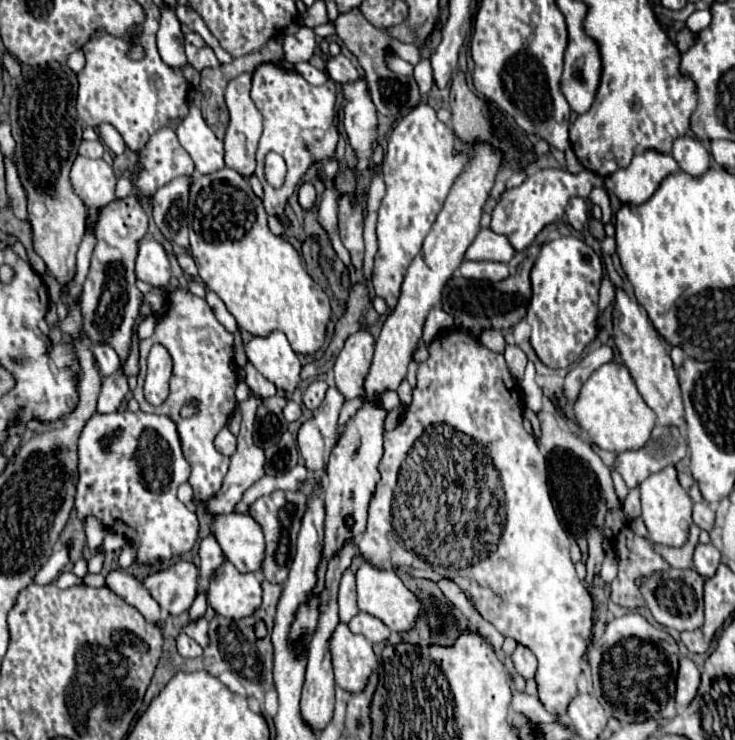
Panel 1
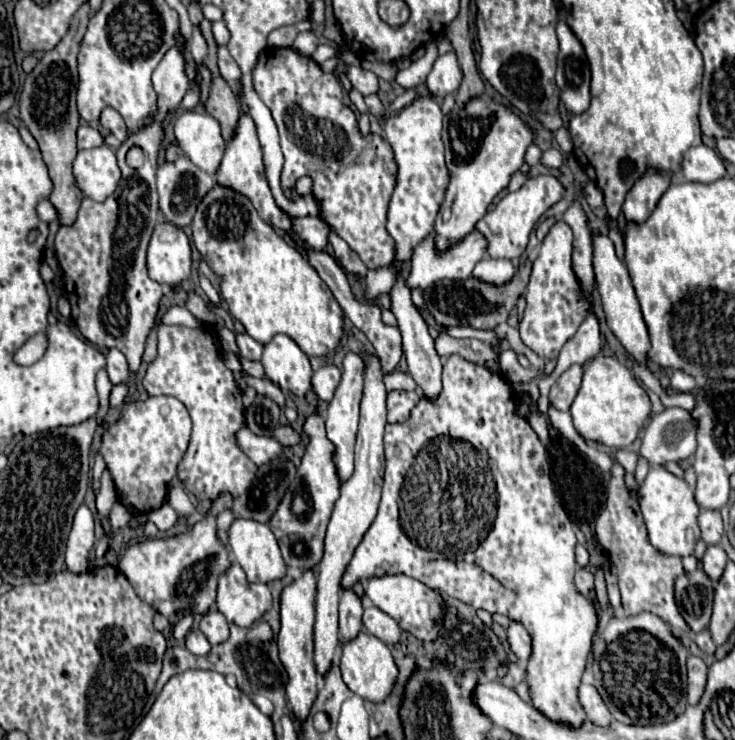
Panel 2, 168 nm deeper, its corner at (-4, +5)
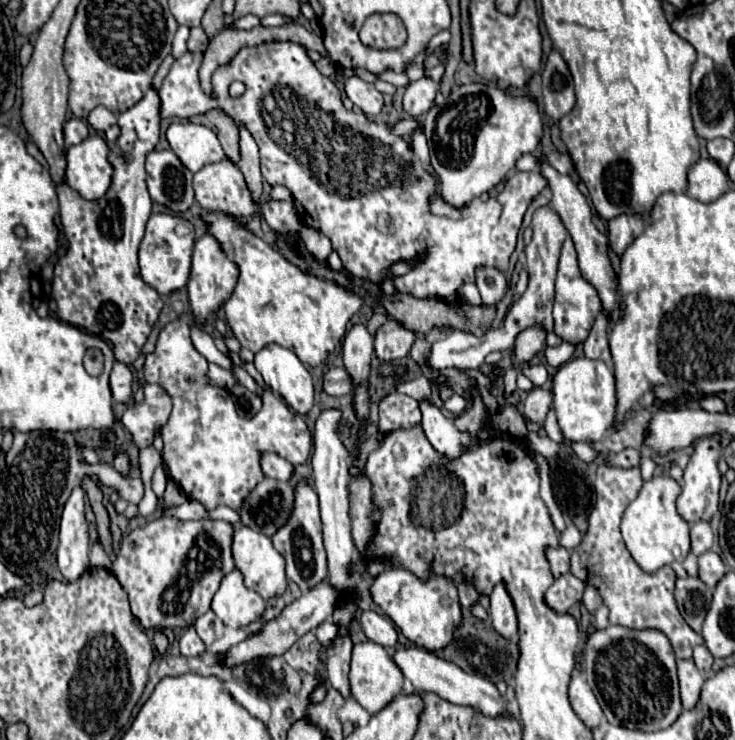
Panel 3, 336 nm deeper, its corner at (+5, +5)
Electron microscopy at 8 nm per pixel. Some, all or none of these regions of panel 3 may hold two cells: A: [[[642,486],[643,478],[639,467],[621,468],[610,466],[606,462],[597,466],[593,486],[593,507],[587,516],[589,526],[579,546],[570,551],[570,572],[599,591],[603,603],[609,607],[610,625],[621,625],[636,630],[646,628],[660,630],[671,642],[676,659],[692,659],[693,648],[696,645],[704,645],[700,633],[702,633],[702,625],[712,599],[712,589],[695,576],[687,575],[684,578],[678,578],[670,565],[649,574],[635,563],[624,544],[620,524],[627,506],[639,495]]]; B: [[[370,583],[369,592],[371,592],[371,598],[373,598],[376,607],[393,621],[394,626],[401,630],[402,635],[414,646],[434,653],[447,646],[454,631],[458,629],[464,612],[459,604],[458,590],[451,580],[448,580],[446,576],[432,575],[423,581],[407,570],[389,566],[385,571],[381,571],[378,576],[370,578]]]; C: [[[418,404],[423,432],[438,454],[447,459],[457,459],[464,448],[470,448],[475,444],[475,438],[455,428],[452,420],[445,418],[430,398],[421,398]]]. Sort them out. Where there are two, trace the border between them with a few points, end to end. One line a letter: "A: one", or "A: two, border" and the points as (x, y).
A: two, border (678, 578), (673, 589), (673, 597), (678, 612), (699, 634)
B: one
C: one

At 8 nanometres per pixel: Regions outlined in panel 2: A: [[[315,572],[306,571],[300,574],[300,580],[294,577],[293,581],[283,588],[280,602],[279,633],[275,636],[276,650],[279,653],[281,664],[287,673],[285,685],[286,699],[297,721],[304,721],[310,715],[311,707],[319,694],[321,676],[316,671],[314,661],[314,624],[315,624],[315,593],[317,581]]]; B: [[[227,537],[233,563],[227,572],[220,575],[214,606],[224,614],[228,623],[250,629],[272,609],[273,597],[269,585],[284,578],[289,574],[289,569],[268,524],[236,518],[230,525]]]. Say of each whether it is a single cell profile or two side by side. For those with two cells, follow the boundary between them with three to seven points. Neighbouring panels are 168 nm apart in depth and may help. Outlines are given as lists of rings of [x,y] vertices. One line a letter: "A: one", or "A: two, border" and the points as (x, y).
A: one
B: two, border (233, 561), (239, 565), (249, 580), (269, 584)

